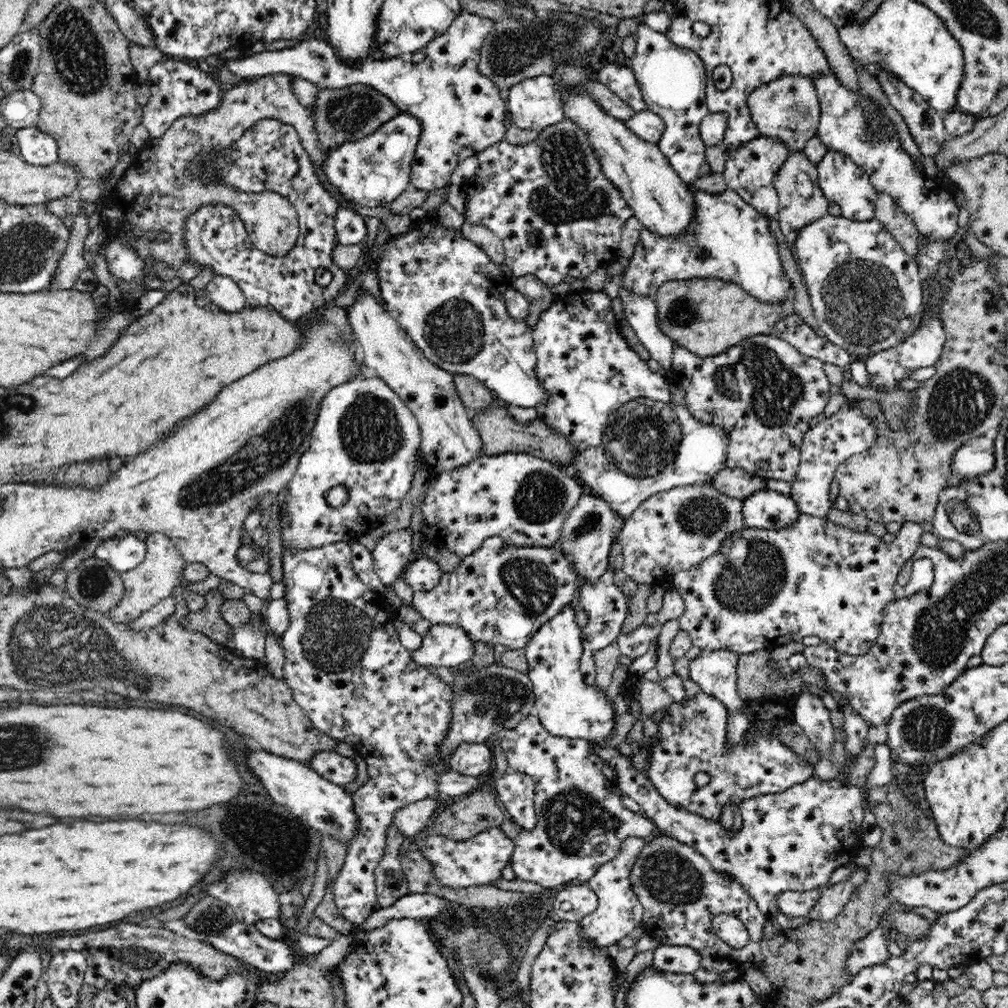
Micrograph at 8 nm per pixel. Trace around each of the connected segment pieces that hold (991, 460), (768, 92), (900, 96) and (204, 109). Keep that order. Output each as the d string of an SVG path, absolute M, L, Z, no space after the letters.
M980 436L962 444L952 459L952 476L968 480L990 472L995 465L994 443L994 440Z
M780 75L768 84L755 88L747 100L759 135L774 137L788 145L790 152L802 151L807 140L817 136L820 101L813 79L802 75Z
M878 70L876 79L881 84L892 108L902 115L912 138L918 145L920 154L925 157L936 157L943 147L943 142L949 137L944 126L945 113L932 108L914 89L906 86L898 77L886 70Z
M174 59L158 62L150 68L148 74L148 90L151 95L148 103L143 106L142 125L149 132L150 138L158 138L167 128L182 116L198 116L214 110L222 100L220 85L200 67L192 67Z

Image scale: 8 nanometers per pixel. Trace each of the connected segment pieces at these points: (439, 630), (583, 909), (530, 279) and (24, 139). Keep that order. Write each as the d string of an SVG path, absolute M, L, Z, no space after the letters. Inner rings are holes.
M434 624L411 656L418 666L466 667L474 654L474 642L457 624Z
M586 884L568 885L555 891L550 908L560 921L580 922L596 911L597 894Z
M532 274L512 276L510 281L511 287L528 299L529 315L525 320L528 326L534 328L542 312L554 304L556 295L550 291L550 287Z
M36 125L18 129L16 136L22 154L20 158L26 163L46 167L59 160L56 141L40 132Z

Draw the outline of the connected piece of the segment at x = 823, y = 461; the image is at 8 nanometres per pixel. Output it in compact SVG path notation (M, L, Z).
M849 400L837 413L830 418L826 417L804 436L800 448L801 461L798 472L791 482L792 491L789 495L801 512L815 517L826 517L831 509L830 482L838 465L850 456L864 452L877 442L877 424L873 424L860 411L858 402L861 400Z

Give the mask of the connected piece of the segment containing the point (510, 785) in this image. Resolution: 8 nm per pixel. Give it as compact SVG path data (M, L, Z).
M506 772L501 778L493 779L491 784L503 801L512 820L524 830L534 830L536 811L534 810L535 784L532 777L523 773Z

